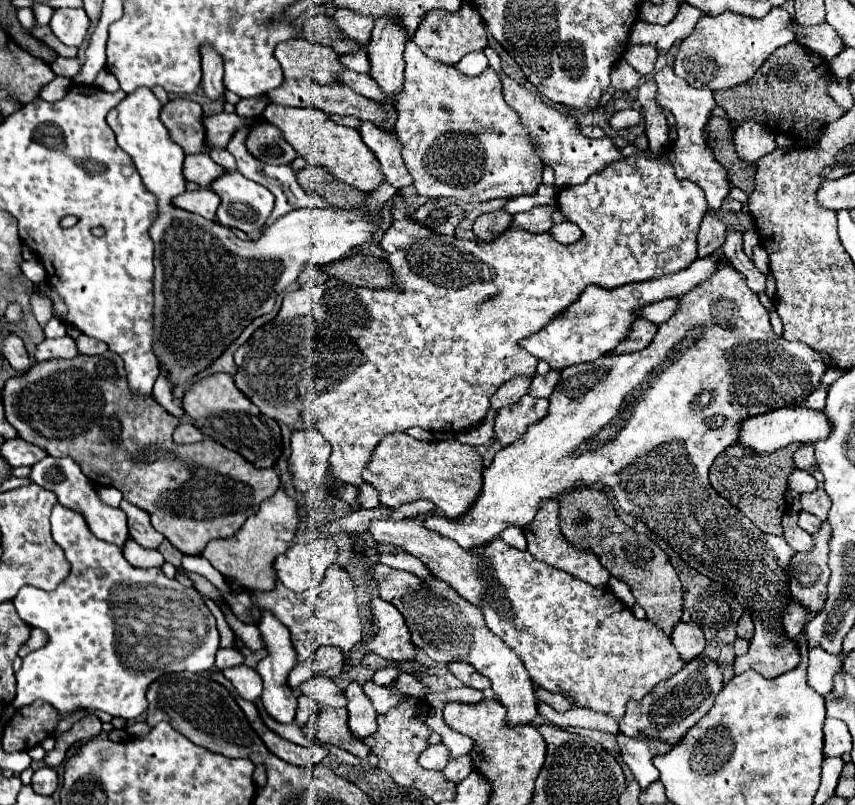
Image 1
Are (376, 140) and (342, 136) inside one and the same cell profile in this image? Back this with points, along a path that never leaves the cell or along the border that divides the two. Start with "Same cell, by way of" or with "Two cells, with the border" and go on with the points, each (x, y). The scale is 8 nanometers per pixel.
Two cells, with the border (359, 129), (364, 143), (370, 148), (370, 151), (378, 159), (378, 163), (380, 163), (380, 169), (382, 170), (382, 175), (384, 175), (385, 182)

